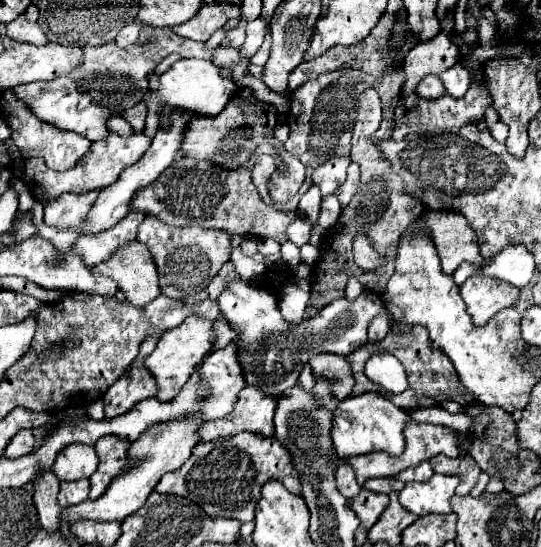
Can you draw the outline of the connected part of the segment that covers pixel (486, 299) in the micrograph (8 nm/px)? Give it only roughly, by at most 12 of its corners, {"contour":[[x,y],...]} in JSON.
{"contour":[[468,278],[460,296],[476,326],[514,308],[520,288],[496,278]]}

